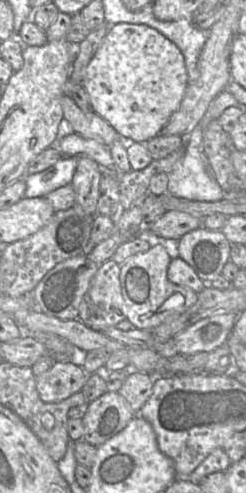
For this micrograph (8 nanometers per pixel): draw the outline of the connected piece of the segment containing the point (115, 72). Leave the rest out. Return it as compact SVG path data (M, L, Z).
M144 24L111 25L103 42L89 62L83 78L92 110L109 123L125 142L147 143L159 135L178 109L188 85L184 56L180 49L156 29Z

